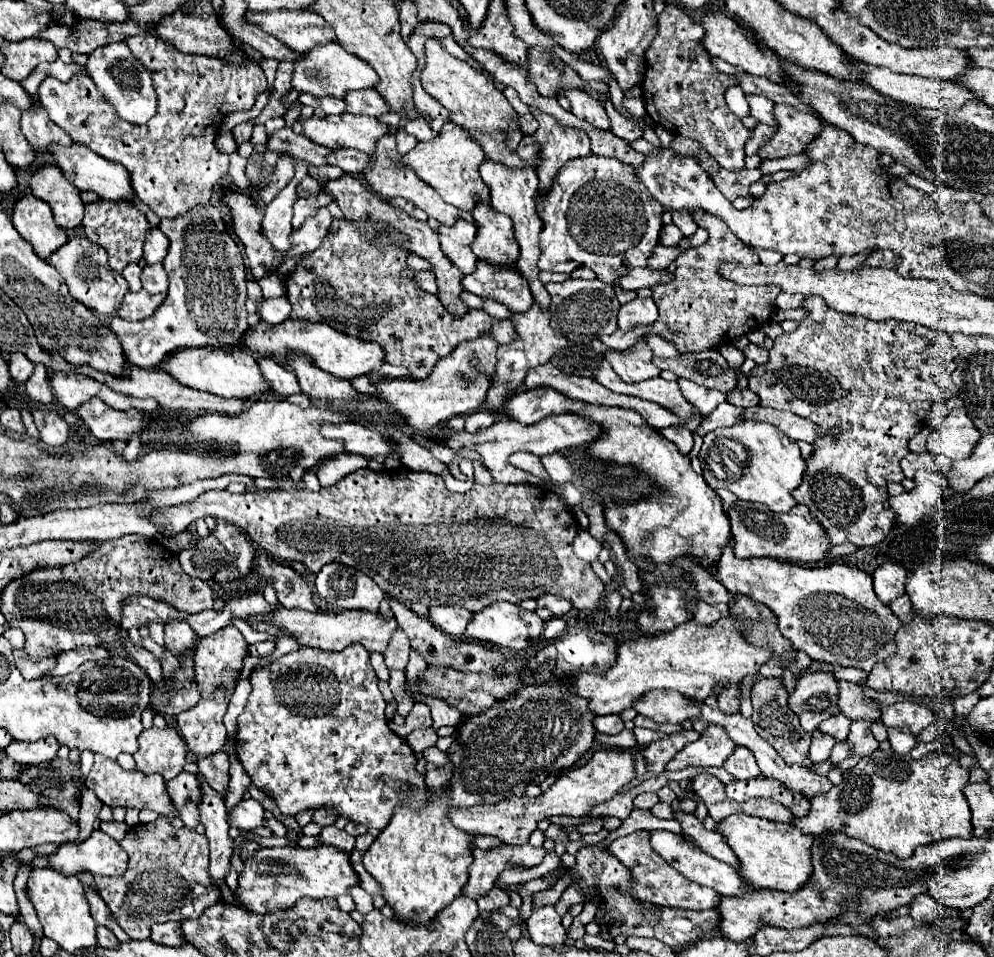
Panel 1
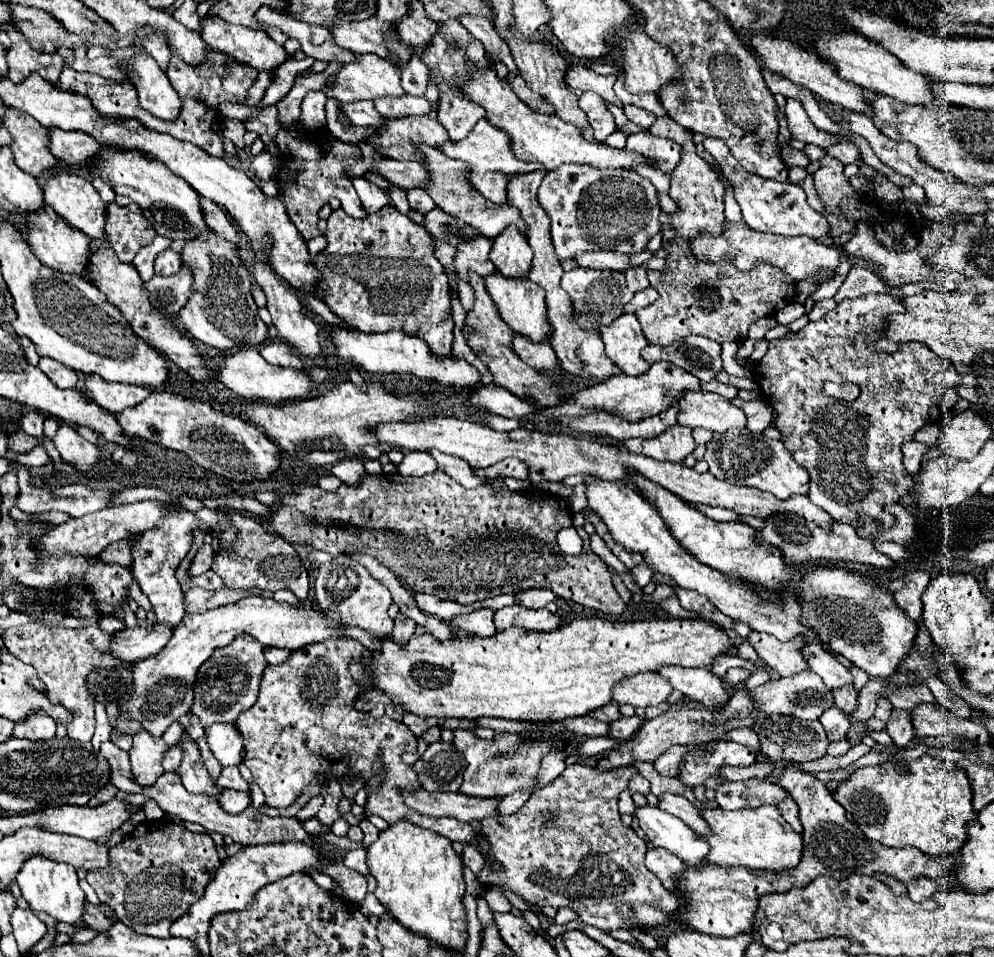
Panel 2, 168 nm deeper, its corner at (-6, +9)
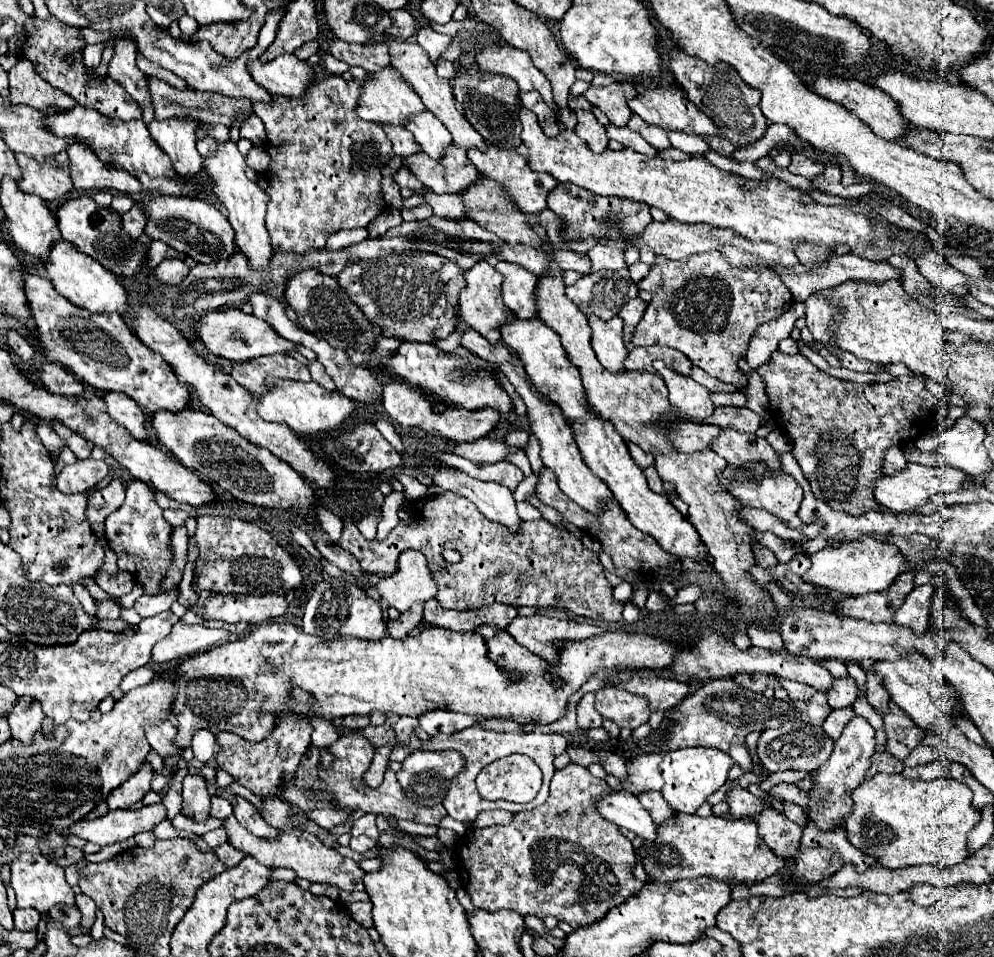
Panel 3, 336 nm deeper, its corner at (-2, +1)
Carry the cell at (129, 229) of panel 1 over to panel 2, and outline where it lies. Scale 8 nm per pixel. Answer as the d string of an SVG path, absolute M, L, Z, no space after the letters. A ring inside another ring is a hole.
M115 202L107 206L105 232L107 242L111 244L121 262L131 262L139 248L147 246L157 236L155 228L141 214L139 206L117 206Z

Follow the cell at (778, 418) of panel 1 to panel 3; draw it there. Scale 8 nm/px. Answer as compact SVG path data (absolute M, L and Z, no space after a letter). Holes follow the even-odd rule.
M717 406L707 422L717 424L717 426L733 426L739 432L753 432L753 434L761 428L761 418L749 408Z

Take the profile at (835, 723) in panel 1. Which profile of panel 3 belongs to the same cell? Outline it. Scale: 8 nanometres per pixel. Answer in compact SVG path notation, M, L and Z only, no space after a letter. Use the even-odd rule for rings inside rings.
M841 678L841 680L835 680L831 692L827 692L827 702L831 708L847 708L847 706L855 704L857 694L859 694L859 690L855 686L855 680Z

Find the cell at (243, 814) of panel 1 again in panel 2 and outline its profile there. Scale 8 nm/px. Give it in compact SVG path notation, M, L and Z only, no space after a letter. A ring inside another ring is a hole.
M223 790L223 796L219 796L219 804L229 814L241 814L245 808L249 808L251 798L237 790Z

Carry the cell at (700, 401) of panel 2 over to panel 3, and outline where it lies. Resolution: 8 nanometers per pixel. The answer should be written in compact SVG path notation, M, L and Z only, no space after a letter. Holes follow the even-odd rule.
M731 426L721 428L719 436L715 436L711 442L711 450L731 464L741 464L743 460L761 460L767 462L771 470L779 470L777 452L767 440L757 438L755 434L739 432Z

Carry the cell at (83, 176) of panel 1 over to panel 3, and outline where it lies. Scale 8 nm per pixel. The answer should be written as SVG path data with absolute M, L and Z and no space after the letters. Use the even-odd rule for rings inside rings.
M145 194L141 206L147 218L145 234L151 240L161 240L169 244L171 248L195 258L197 262L215 262L221 258L229 258L237 250L229 220L221 214L219 208L215 208L205 200L185 198L185 196Z

